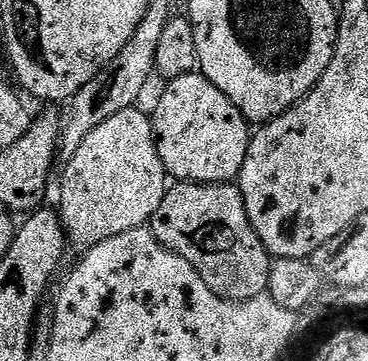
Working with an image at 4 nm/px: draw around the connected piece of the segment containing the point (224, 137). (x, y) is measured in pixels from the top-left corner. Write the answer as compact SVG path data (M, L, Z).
M188 74L179 76L176 80L166 81L163 93L159 96L159 101L155 104L155 112L150 113L151 129L155 132L155 149L163 163L164 173L168 177L176 176L174 179L179 182L194 182L196 184L221 184L231 182L236 179L245 160L247 148L251 145L252 129L249 122L217 90L217 86L202 76L202 74Z

